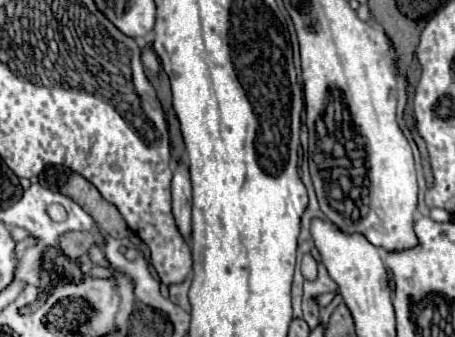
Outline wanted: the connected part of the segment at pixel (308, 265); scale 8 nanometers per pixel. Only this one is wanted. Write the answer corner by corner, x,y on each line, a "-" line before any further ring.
305,254
303,256
301,272
303,272
305,280
317,280
317,262
315,262
315,258
311,254

